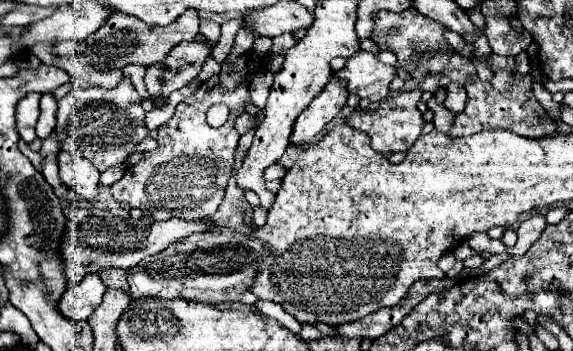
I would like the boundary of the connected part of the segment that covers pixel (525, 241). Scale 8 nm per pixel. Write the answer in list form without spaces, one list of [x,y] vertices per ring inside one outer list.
[[[532,215],[528,217],[520,227],[518,227],[518,243],[514,247],[508,247],[508,255],[524,255],[532,243],[540,237],[540,233],[544,231],[546,227],[546,221],[544,221],[544,215]]]

